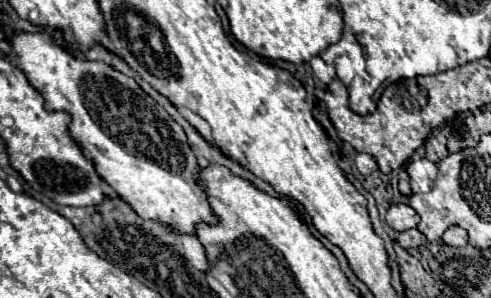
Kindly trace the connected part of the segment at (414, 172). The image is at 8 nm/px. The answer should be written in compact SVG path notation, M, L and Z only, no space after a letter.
M419 158L407 166L407 172L411 176L413 194L429 192L433 188L435 176L437 176L437 164L431 164L427 158Z

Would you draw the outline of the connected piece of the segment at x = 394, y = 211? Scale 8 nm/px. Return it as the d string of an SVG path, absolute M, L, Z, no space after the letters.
M391 204L387 210L387 224L397 230L409 230L419 224L419 214L409 204Z

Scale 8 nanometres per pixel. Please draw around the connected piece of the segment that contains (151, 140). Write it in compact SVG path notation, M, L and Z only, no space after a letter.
M17 32L17 34L11 38L11 48L13 48L13 52L19 56L19 64L17 64L17 66L27 74L29 82L33 84L33 88L45 98L45 108L51 110L51 112L55 112L55 110L67 110L67 112L73 116L73 122L71 122L71 126L69 126L71 138L73 138L75 142L79 142L79 144L83 146L85 156L95 162L97 174L99 174L143 220L157 220L157 222L161 222L161 224L167 224L175 234L195 234L195 226L201 224L201 222L205 222L205 224L217 224L217 216L211 212L211 206L209 206L209 202L207 202L205 186L199 182L199 162L197 162L197 156L195 156L195 152L191 150L191 146L187 144L187 136L185 136L183 128L181 128L177 122L173 122L173 118L171 118L151 96L147 96L147 94L135 84L133 78L117 72L115 68L111 68L111 66L107 66L107 64L103 64L103 62L77 60L77 58L75 58L73 54L69 54L67 50L59 48L59 46L53 42L53 38L47 36L47 34Z

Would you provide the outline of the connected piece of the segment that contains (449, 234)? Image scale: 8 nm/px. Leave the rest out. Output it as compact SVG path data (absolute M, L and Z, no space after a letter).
M451 226L443 234L443 242L449 246L465 246L467 244L467 230L459 226Z

